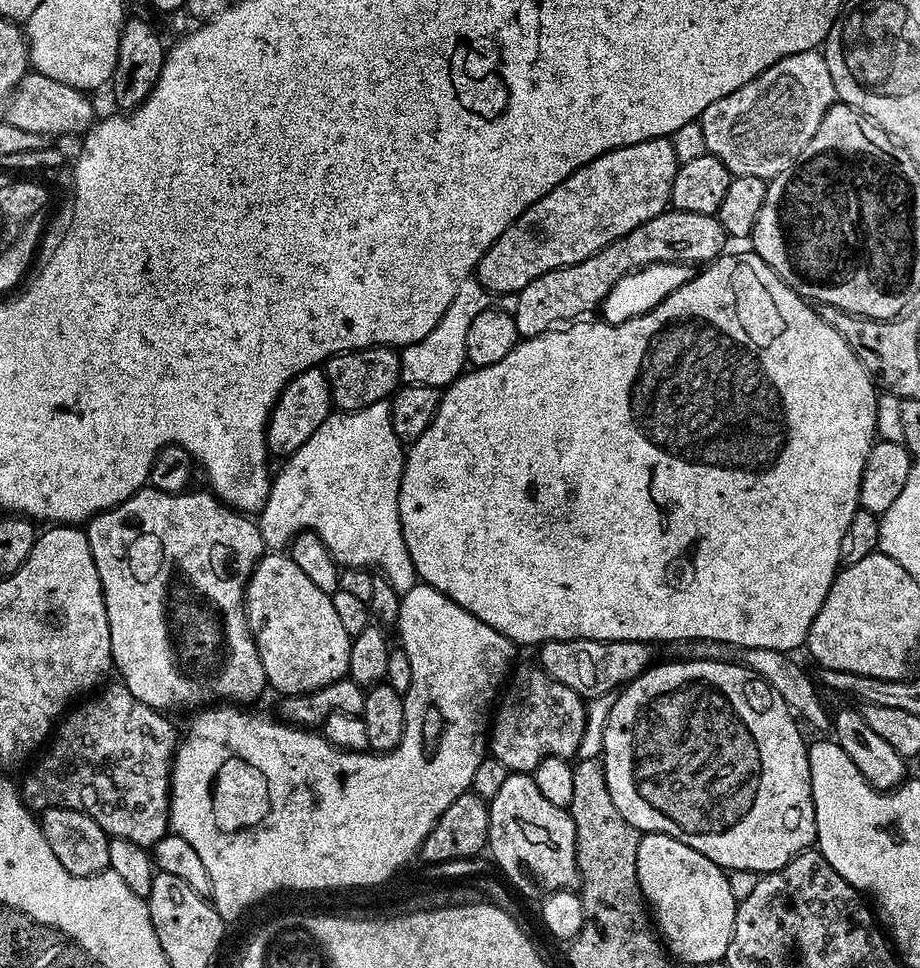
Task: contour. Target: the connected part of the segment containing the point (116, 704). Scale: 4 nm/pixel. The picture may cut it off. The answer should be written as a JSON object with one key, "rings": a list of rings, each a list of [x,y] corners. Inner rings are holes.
{"rings":[[[115,683],[101,687],[95,695],[76,706],[81,708],[73,707],[67,713],[66,719],[59,723],[55,731],[53,748],[23,784],[21,782],[21,799],[32,812],[43,812],[48,808],[84,812],[93,816],[109,837],[128,839],[142,848],[152,850],[170,832],[168,801],[172,794],[172,757],[176,754],[178,728],[176,732],[163,711],[146,706],[146,702],[138,702],[138,698],[134,698],[134,694],[130,694],[123,683]]]}

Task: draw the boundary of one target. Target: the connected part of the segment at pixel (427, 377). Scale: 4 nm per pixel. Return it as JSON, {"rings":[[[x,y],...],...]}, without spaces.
{"rings":[[[469,278],[458,286],[458,294],[450,298],[450,306],[446,306],[446,314],[438,318],[438,326],[413,344],[405,344],[399,349],[400,379],[404,384],[414,386],[430,386],[443,390],[453,384],[466,368],[466,334],[470,326],[482,310],[490,306],[490,294],[475,278]]]}

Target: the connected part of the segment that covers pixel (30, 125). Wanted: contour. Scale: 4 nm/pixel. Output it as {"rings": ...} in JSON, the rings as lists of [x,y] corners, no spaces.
{"rings":[[[30,70],[12,92],[7,106],[2,109],[2,120],[11,128],[33,132],[42,138],[76,135],[79,137],[94,123],[92,104],[84,96],[87,95],[79,88],[66,86],[66,82],[54,82],[54,78],[46,78],[46,74]]]}

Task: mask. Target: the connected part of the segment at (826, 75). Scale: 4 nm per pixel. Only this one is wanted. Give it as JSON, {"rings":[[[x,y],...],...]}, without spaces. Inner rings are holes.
{"rings":[[[820,50],[790,54],[774,66],[770,66],[761,76],[746,82],[734,94],[710,102],[701,114],[699,124],[706,138],[708,152],[730,169],[733,176],[753,176],[769,181],[773,176],[782,174],[806,150],[806,142],[814,138],[822,118],[830,105],[837,103],[834,78],[830,78],[830,66],[826,66],[824,53]]]}

